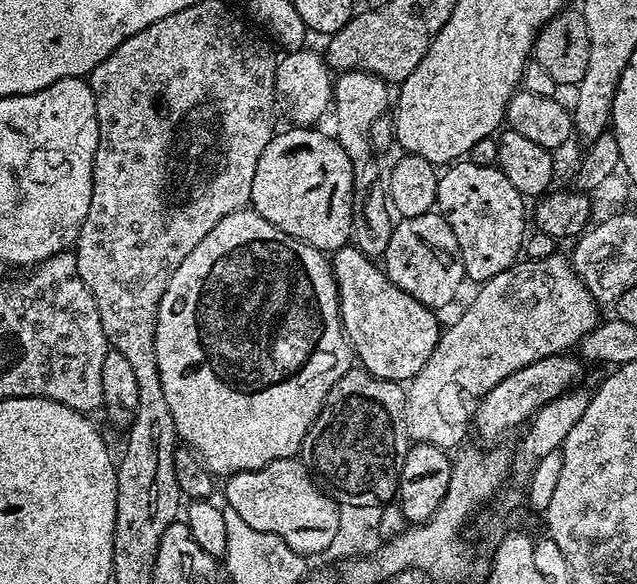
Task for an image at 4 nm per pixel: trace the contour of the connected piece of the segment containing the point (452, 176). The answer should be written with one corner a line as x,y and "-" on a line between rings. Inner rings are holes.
459,160
446,170
439,177
436,207
457,239
466,279
482,284
518,261
526,235
526,201
497,166

